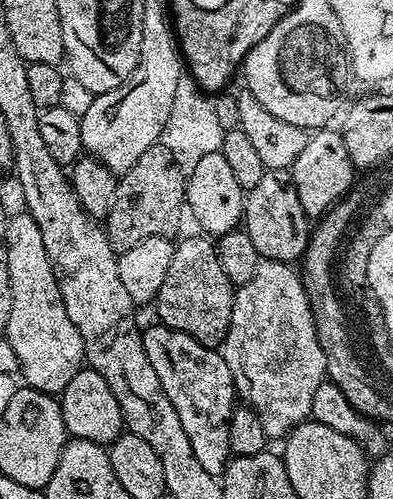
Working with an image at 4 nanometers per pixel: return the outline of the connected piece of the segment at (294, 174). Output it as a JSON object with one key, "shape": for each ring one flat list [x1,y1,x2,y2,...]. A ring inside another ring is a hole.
{"shape":[[322,128,307,140,307,148,299,155,291,168,291,181,305,217,310,220,320,219,329,213,354,185,355,167,347,156,340,133,333,128]]}

